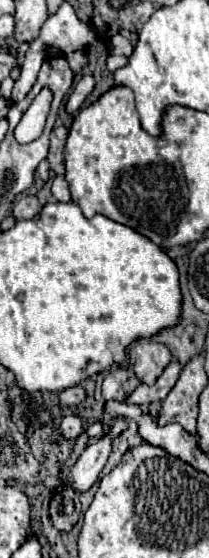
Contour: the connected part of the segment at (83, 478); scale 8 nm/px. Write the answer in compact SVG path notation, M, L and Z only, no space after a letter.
M118 418L114 428L110 428L106 436L102 436L100 440L92 440L88 444L88 448L82 452L82 456L78 458L78 462L72 466L72 470L68 474L68 484L76 492L86 492L98 480L98 476L108 460L108 454L110 454L110 442L122 430L126 430L126 422L124 422L124 418Z

